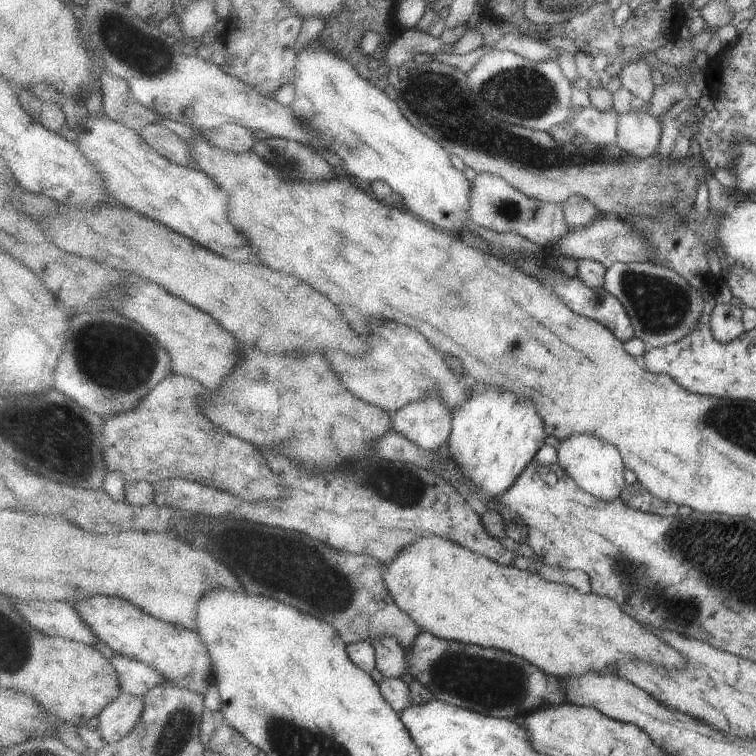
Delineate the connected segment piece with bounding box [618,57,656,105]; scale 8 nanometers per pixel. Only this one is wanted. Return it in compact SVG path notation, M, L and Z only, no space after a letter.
M637 60L624 66L619 72L619 78L627 90L632 90L633 94L641 96L647 105L653 101L656 85L653 82L653 72L651 64L647 60Z

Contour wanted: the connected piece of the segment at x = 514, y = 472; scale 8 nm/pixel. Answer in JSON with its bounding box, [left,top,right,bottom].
[447,383,547,498]

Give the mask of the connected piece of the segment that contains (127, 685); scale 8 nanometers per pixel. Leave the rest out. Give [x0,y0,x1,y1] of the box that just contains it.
[110,653,165,697]

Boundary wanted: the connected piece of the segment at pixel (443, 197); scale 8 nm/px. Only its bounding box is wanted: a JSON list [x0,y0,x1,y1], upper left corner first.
[293,42,476,234]

